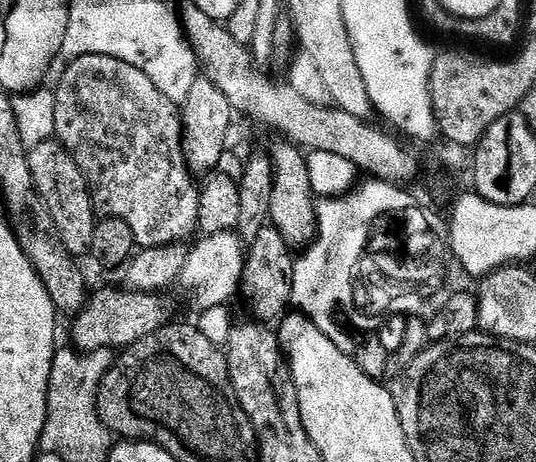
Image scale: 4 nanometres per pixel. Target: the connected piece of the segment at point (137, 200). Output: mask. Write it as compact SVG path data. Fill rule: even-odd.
M88 55L72 60L66 67L69 68L62 73L61 80L57 83L57 89L55 88L52 92L55 101L55 138L58 143L65 146L67 153L71 153L75 165L79 165L83 177L89 183L89 192L93 198L93 210L101 219L125 221L130 226L134 244L141 249L184 244L186 241L192 240L197 231L201 192L198 180L189 170L189 166L185 163L185 154L181 151L181 112L178 104L173 103L167 97L163 97L163 93L159 93L159 89L155 89L155 85L151 85L151 79L145 73L139 73L139 69L113 57Z

